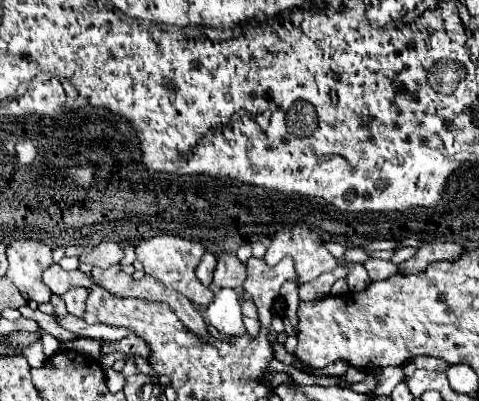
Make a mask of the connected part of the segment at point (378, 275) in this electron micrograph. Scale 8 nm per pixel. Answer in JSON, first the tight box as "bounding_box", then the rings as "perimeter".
{"bounding_box":[364,260,398,280],"perimeter":[[[366,260],[364,268],[366,268],[370,280],[384,280],[398,272],[398,266],[394,266],[388,260]]]}

